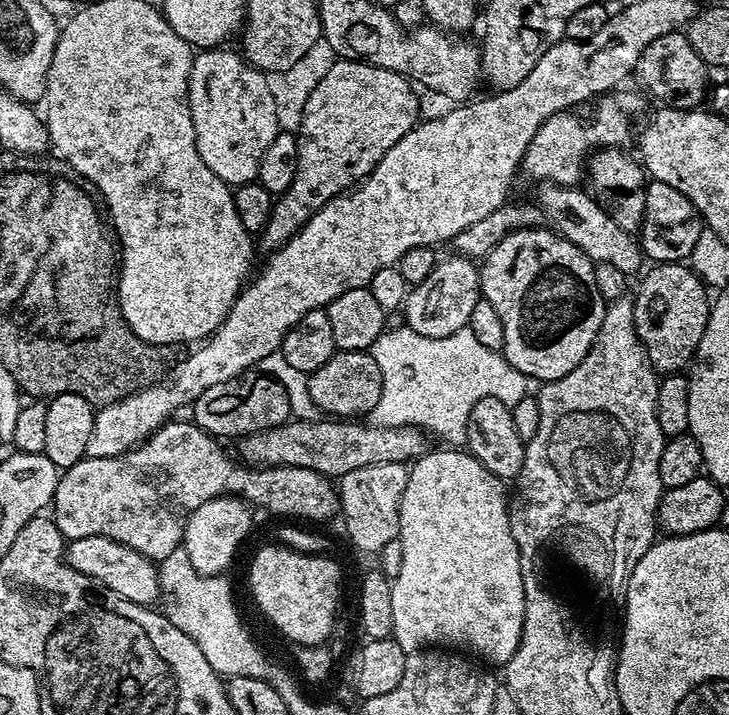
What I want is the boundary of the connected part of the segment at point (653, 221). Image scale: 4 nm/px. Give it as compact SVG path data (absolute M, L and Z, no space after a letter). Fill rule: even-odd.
M652 180L646 187L646 204L644 217L638 229L640 250L649 261L656 264L679 264L687 261L692 255L694 246L698 243L698 234L706 230L706 225L700 218L700 212L674 186L666 186L666 182Z

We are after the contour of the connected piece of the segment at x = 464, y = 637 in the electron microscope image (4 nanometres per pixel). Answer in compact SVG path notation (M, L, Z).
M429 450L408 469L408 481L402 493L400 502L400 535L398 539L402 546L402 568L396 579L392 580L392 597L394 598L394 626L391 639L402 646L404 652L419 652L425 646L439 646L444 650L459 650L485 665L503 666L514 658L518 650L518 642L522 638L524 625L524 583L522 582L522 566L518 554L518 542L514 542L514 534L508 521L509 493L504 493L505 481L500 480L482 462L474 459L467 450L444 450L436 452Z

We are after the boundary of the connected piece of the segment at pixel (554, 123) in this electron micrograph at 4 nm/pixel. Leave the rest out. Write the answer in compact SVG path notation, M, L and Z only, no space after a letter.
M616 90L599 97L593 120L579 120L576 114L567 111L554 114L542 122L524 155L523 175L528 175L535 182L576 186L585 179L588 157L593 152L602 148L623 149L628 146L624 144L631 140L633 143L632 115L639 110L640 100L634 93L624 91Z

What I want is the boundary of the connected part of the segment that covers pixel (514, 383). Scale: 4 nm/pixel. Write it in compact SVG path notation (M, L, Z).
M399 327L385 330L370 349L374 362L378 362L378 370L382 370L382 398L378 398L378 406L374 406L370 420L381 428L423 428L435 439L437 436L445 440L448 443L445 445L460 446L468 438L468 419L470 410L474 410L474 402L482 402L482 398L498 398L498 402L511 406L522 402L529 391L528 377L514 370L503 354L482 346L482 342L478 342L478 338L474 338L468 328L458 330L446 338L426 338L412 328Z

